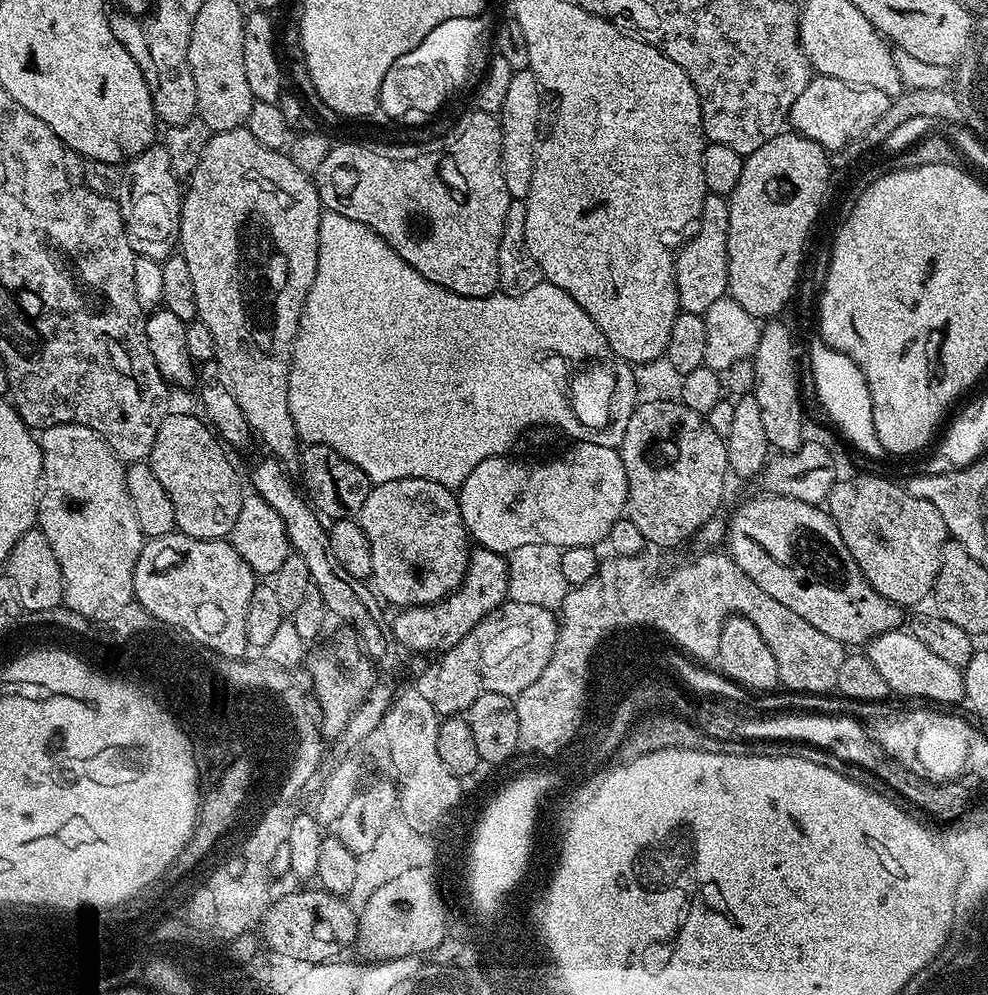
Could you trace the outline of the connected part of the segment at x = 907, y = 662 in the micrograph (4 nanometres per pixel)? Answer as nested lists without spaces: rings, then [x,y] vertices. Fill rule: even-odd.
[[[893,630],[883,632],[881,636],[876,636],[868,641],[866,655],[869,662],[874,666],[874,670],[878,670],[878,674],[882,674],[882,678],[886,680],[893,693],[897,692],[900,696],[921,696],[924,700],[937,700],[938,703],[936,704],[940,706],[961,703],[964,700],[963,671],[954,667],[950,662],[938,658],[938,654],[934,654],[934,650],[926,650],[926,646],[922,646],[922,642],[918,642],[918,638],[914,638],[911,631]]]

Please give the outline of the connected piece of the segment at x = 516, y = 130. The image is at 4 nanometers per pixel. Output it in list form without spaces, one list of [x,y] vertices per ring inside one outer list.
[[[530,70],[513,72],[506,98],[502,101],[502,110],[498,113],[502,130],[502,178],[506,181],[506,190],[512,195],[513,200],[528,199],[530,178],[534,178],[536,150],[542,139],[540,95],[542,95],[542,89],[536,81],[535,74]]]

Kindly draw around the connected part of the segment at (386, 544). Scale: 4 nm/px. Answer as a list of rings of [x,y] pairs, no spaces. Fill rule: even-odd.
[[[402,478],[394,482],[382,482],[375,485],[366,502],[362,502],[358,523],[370,542],[371,579],[376,580],[377,590],[390,603],[397,604],[397,609],[437,604],[464,583],[464,575],[468,573],[470,537],[462,522],[460,502],[453,489],[438,482],[430,482],[426,478]]]

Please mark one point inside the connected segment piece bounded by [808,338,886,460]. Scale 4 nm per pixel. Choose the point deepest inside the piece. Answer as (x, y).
(842, 389)

